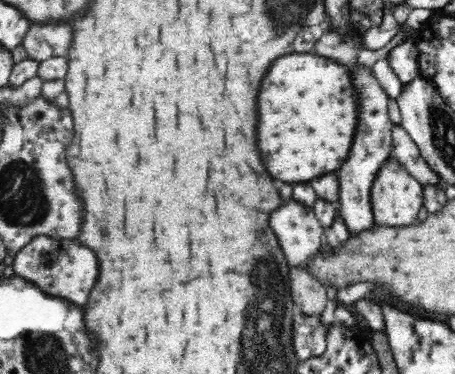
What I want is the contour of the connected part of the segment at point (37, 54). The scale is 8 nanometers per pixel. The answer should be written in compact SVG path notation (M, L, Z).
M31 22L22 44L29 58L41 62L51 57L66 58L72 41L73 30L69 23Z

